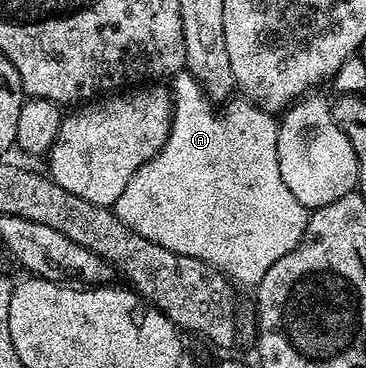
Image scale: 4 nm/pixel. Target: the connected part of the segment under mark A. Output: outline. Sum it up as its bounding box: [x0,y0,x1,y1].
[112,92,309,288]

